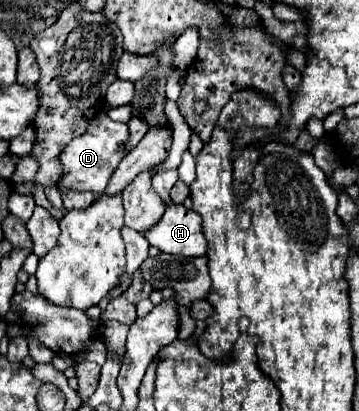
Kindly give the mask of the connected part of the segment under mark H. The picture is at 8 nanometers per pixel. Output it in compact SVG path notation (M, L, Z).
M181 204L167 208L163 220L159 220L145 238L151 246L175 256L205 256L207 252L207 238L203 236L199 214Z

